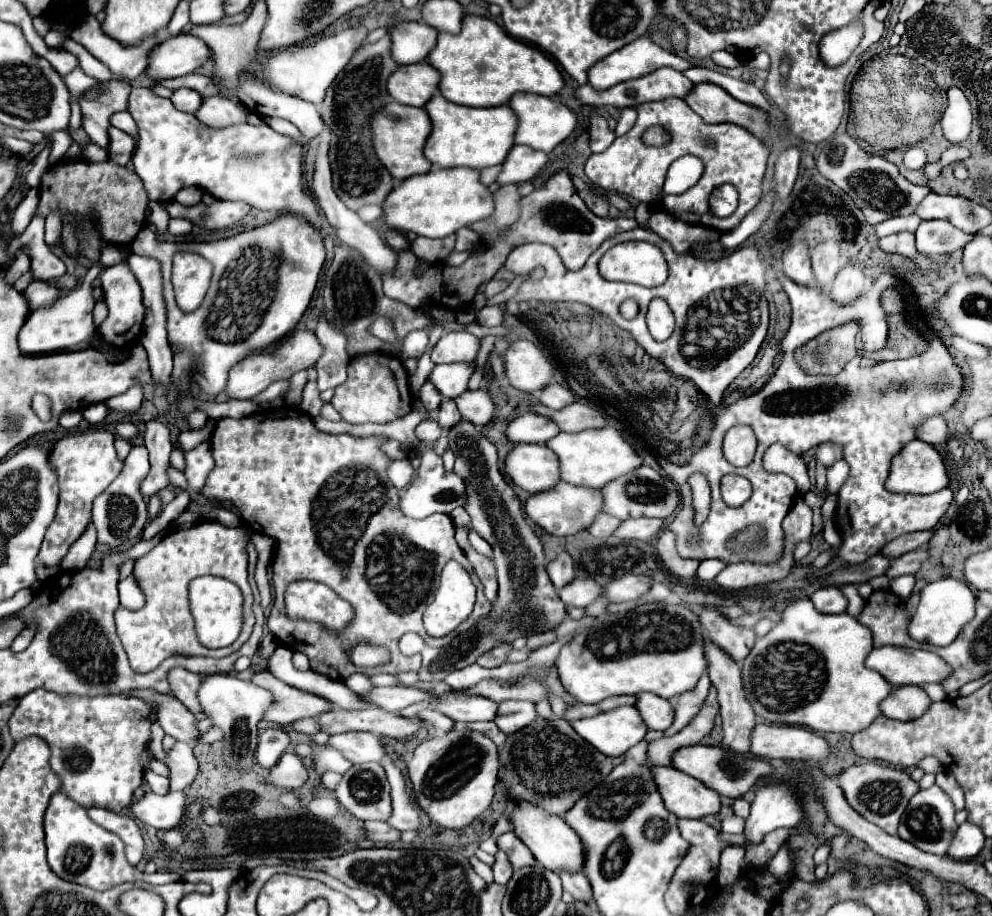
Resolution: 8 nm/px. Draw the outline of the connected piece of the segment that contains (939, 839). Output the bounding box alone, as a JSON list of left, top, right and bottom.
[899,784,957,854]

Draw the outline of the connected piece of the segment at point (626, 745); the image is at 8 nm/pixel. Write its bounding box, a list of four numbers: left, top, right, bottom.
[571,706,647,756]

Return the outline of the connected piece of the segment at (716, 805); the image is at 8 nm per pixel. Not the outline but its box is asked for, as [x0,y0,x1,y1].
[653,768,721,818]

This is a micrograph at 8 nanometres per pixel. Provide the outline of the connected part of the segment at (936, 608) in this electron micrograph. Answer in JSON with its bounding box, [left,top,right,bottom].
[909,578,975,646]

